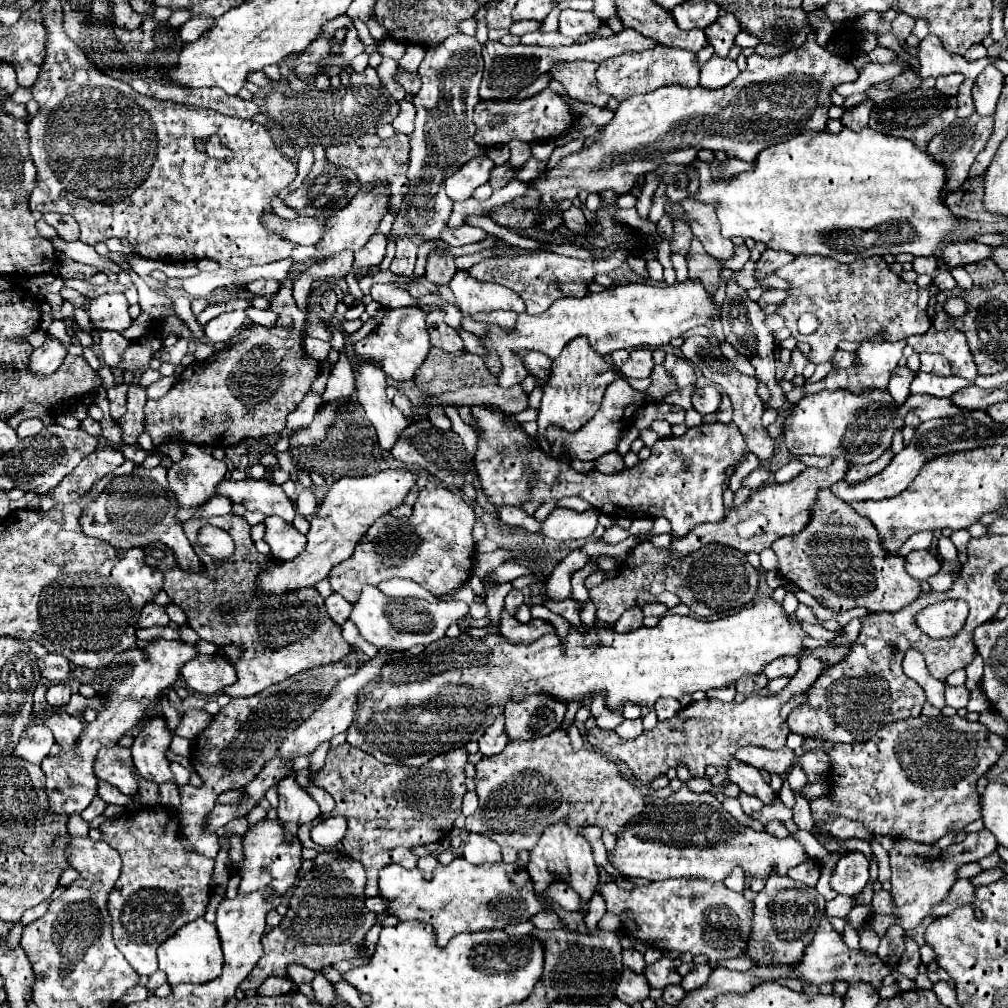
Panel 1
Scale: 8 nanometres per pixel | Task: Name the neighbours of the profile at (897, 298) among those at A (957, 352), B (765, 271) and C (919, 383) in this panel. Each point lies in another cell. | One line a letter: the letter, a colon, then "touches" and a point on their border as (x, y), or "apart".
A: touches (919, 334)
B: touches (785, 264)
C: apart

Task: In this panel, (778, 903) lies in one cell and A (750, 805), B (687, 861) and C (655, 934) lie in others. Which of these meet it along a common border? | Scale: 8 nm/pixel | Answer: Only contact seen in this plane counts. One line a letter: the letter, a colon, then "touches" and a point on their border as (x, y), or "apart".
A: apart
B: touches (777, 874)
C: touches (752, 928)

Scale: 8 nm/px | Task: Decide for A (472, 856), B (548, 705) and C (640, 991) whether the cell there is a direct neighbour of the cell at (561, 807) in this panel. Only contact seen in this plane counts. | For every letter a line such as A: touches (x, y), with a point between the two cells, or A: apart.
A: touches (486, 837)
B: touches (535, 737)
C: apart

